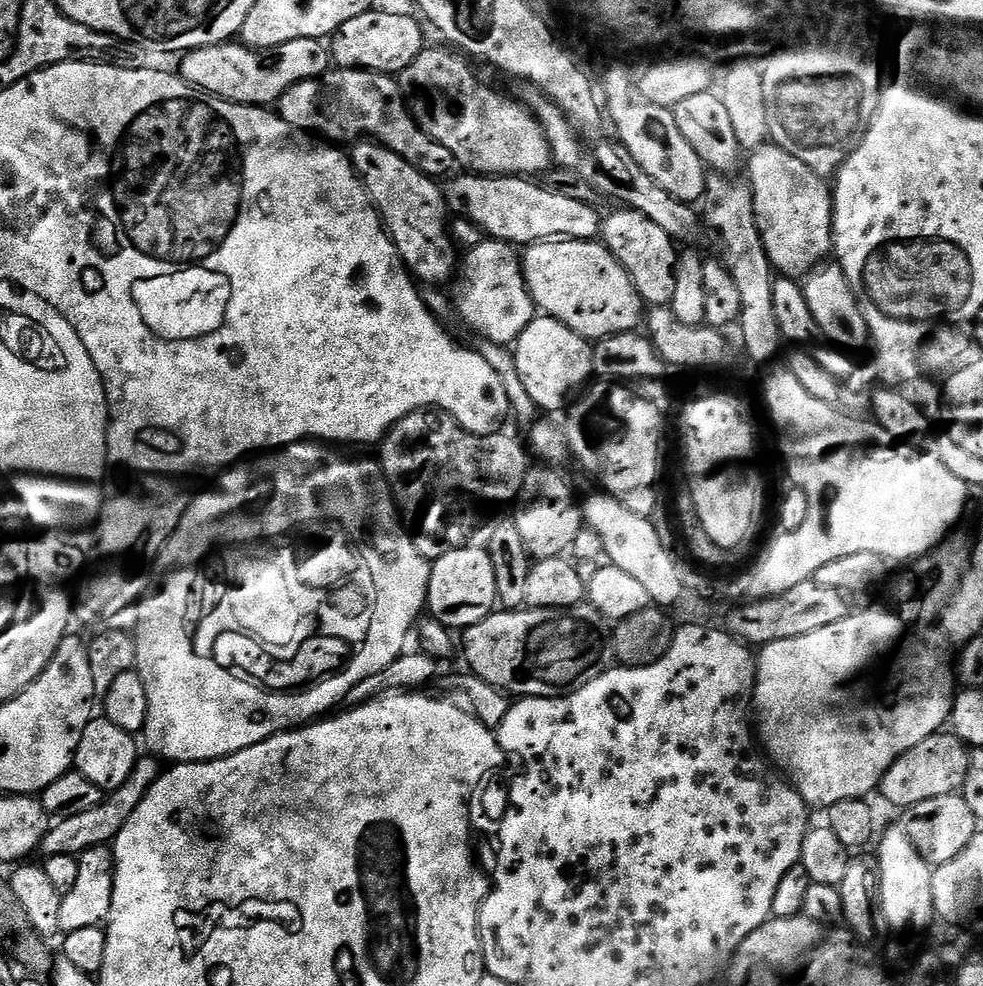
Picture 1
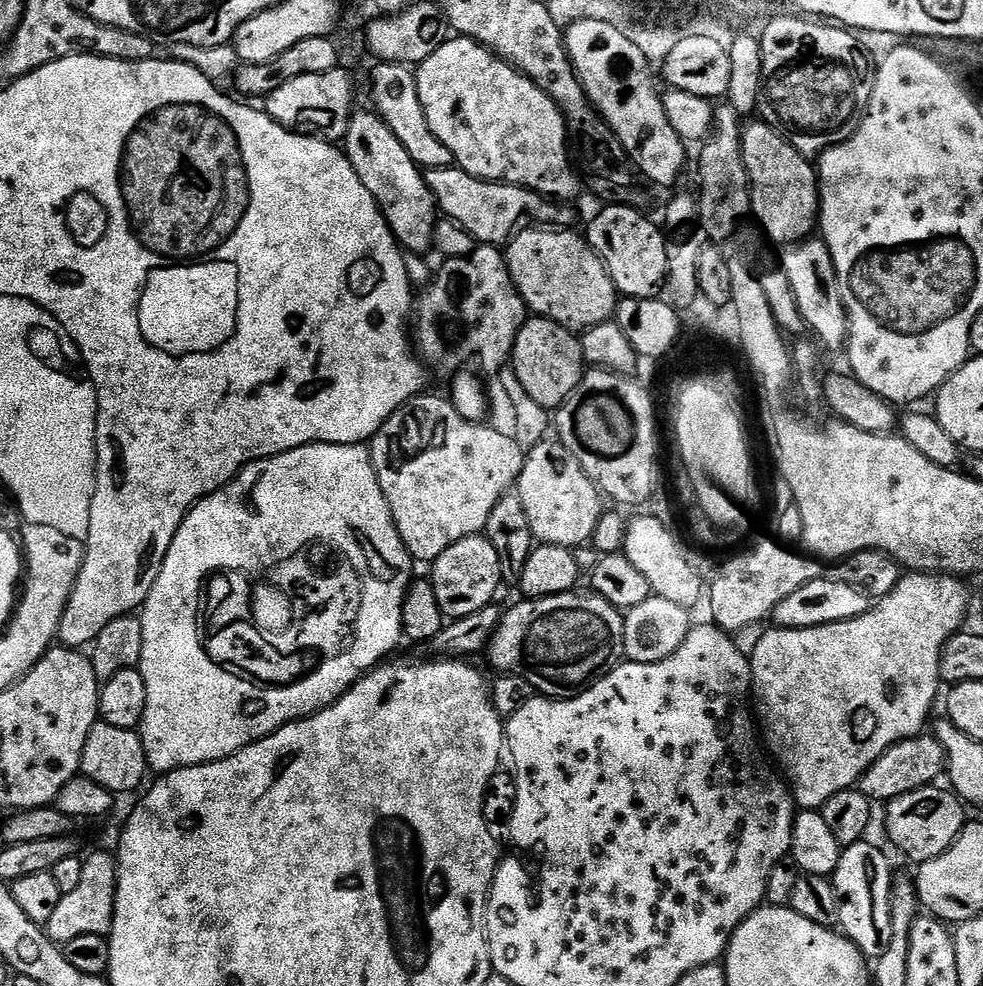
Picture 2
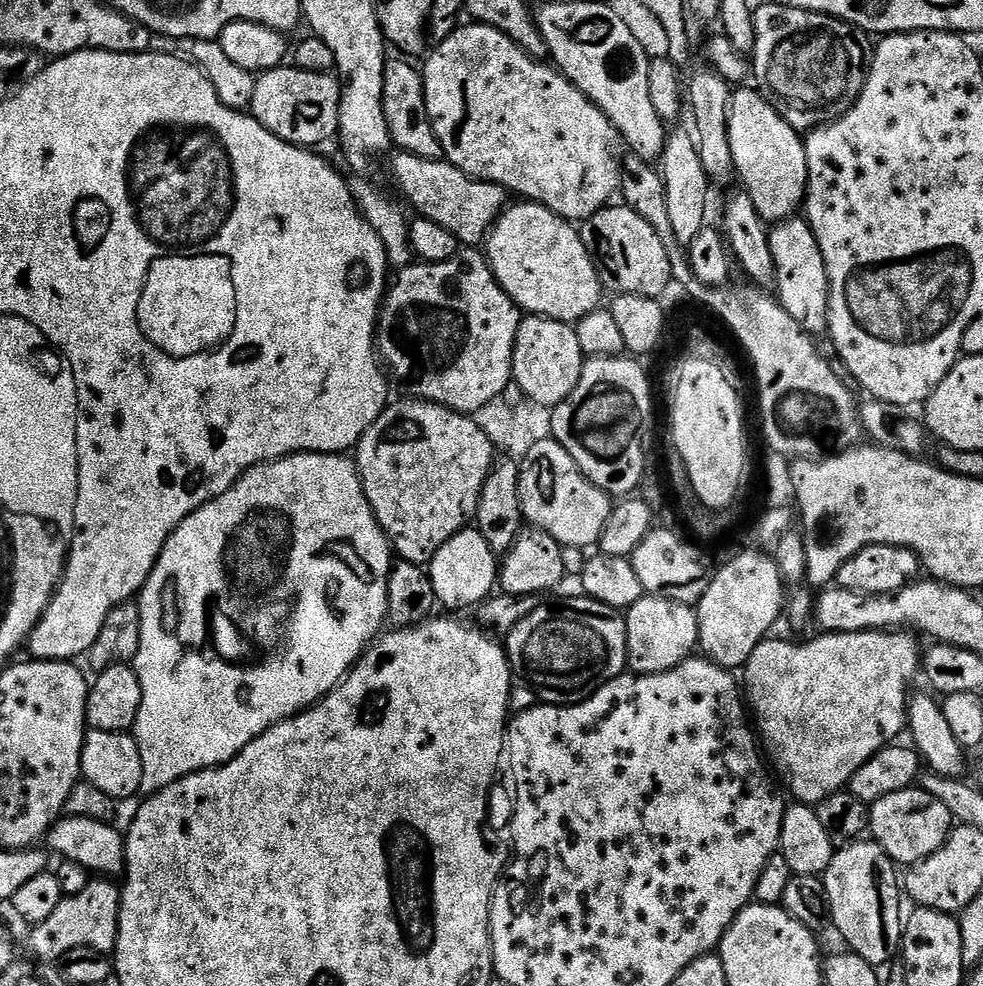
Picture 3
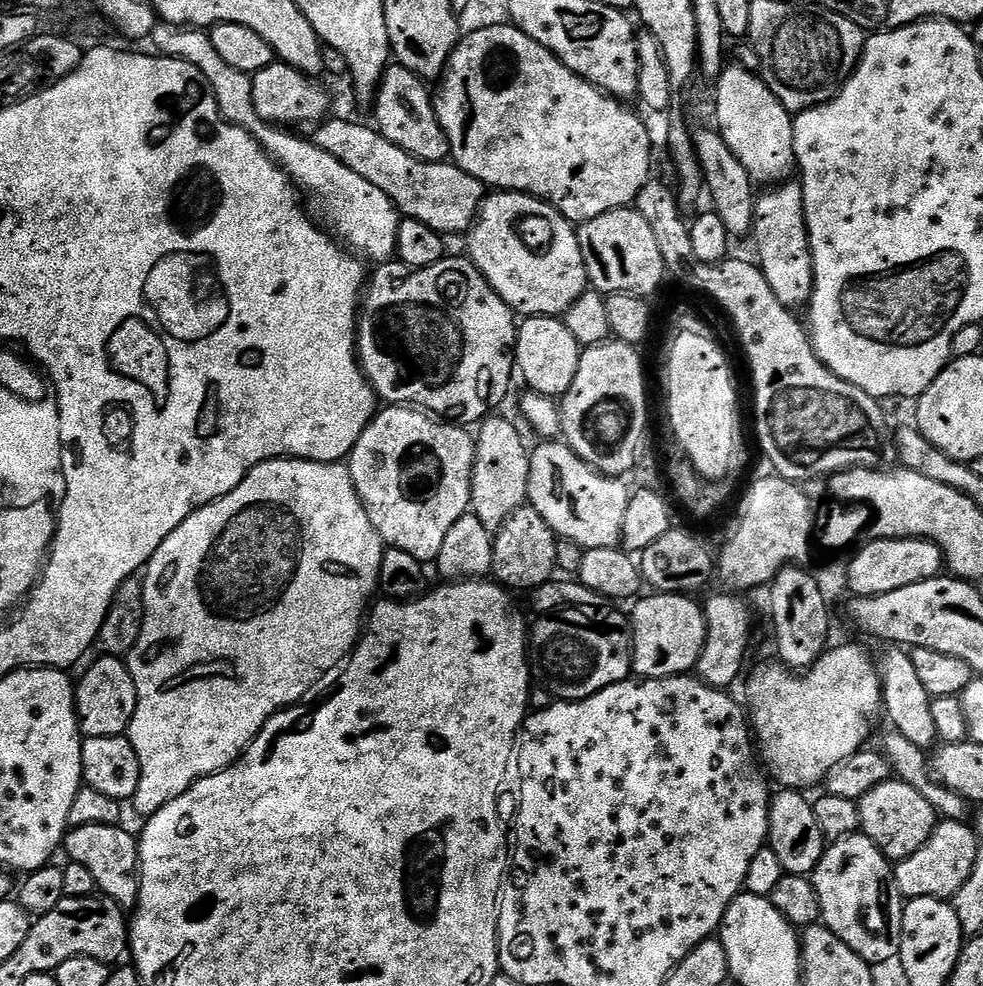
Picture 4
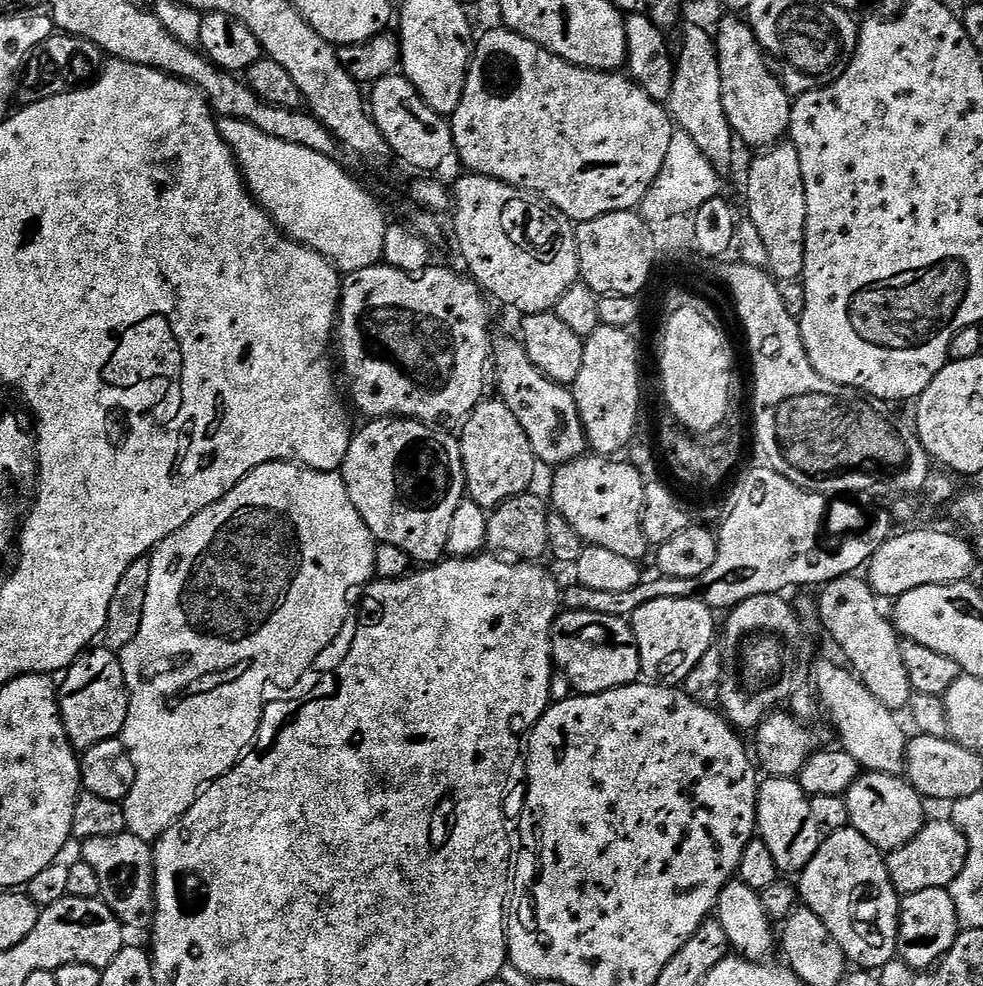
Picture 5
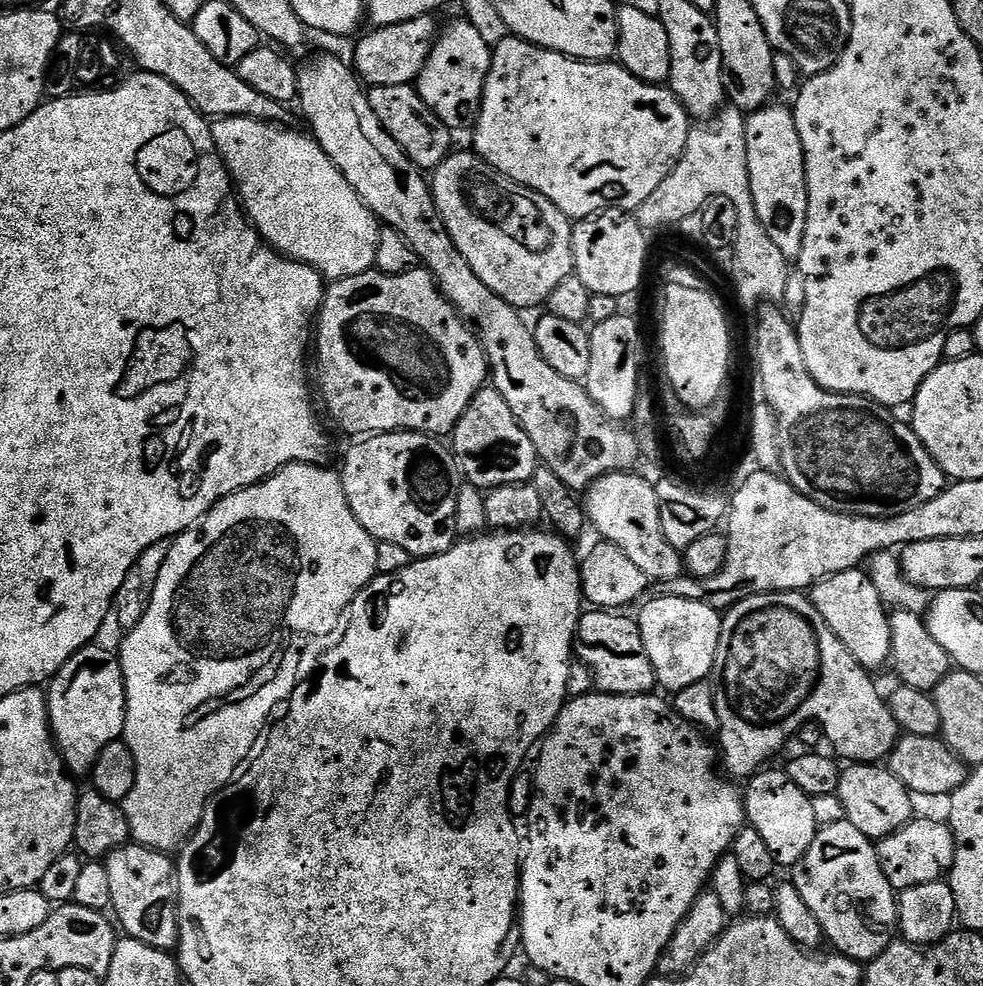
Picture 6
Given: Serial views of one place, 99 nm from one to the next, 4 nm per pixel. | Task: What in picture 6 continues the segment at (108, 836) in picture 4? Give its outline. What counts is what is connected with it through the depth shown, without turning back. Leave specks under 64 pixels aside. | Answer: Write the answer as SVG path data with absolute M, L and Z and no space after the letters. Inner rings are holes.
M129 842L103 857L102 862L106 866L106 875L110 881L111 911L116 912L114 920L122 932L124 927L123 935L138 942L146 942L146 946L165 950L175 949L179 945L180 935L176 921L176 866L173 857L167 852L158 851L157 848Z

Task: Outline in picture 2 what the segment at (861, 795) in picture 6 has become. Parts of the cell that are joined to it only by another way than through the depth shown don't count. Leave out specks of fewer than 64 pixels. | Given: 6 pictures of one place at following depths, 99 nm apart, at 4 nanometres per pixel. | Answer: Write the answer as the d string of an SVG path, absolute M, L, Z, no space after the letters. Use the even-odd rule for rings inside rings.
M929 786L919 788L910 794L902 794L898 798L887 801L886 804L888 813L884 816L884 828L888 831L889 842L892 843L902 855L909 856L910 859L916 860L915 863L917 865L925 864L926 861L941 856L958 838L958 834L964 829L966 823L966 817L964 817L966 808L960 797L947 787L944 787L945 789L940 787L941 786Z

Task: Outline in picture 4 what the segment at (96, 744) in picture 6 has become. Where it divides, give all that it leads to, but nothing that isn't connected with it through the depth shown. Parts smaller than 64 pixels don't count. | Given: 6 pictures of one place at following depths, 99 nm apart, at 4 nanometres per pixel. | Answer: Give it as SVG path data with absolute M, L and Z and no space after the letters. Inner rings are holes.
M100 656L84 672L81 680L75 681L76 721L85 737L110 738L127 733L136 709L134 678L127 663L118 656Z

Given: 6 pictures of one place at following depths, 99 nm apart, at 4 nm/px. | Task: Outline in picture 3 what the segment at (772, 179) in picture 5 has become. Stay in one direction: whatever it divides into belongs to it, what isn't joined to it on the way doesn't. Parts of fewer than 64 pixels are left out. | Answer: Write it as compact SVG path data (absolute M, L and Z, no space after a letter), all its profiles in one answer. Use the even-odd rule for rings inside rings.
M789 218L779 221L769 231L770 254L774 254L776 271L775 295L790 318L804 327L809 334L828 331L828 271L822 250L812 233L807 219Z

